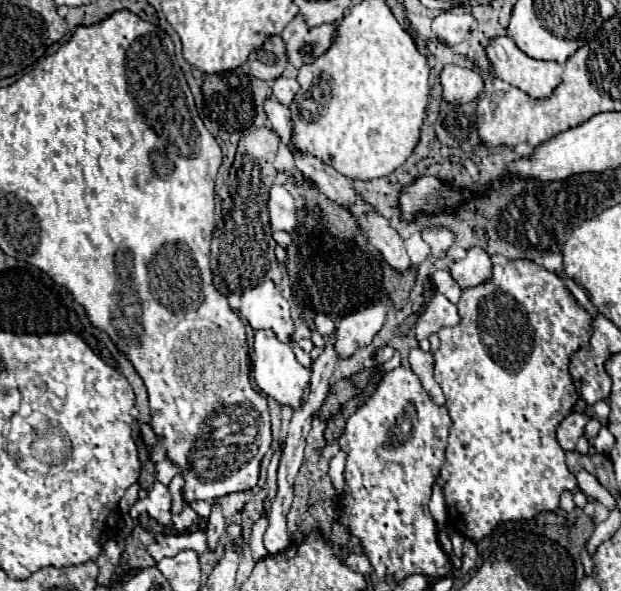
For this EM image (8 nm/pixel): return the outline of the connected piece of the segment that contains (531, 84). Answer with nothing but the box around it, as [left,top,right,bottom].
[486,37,562,99]

